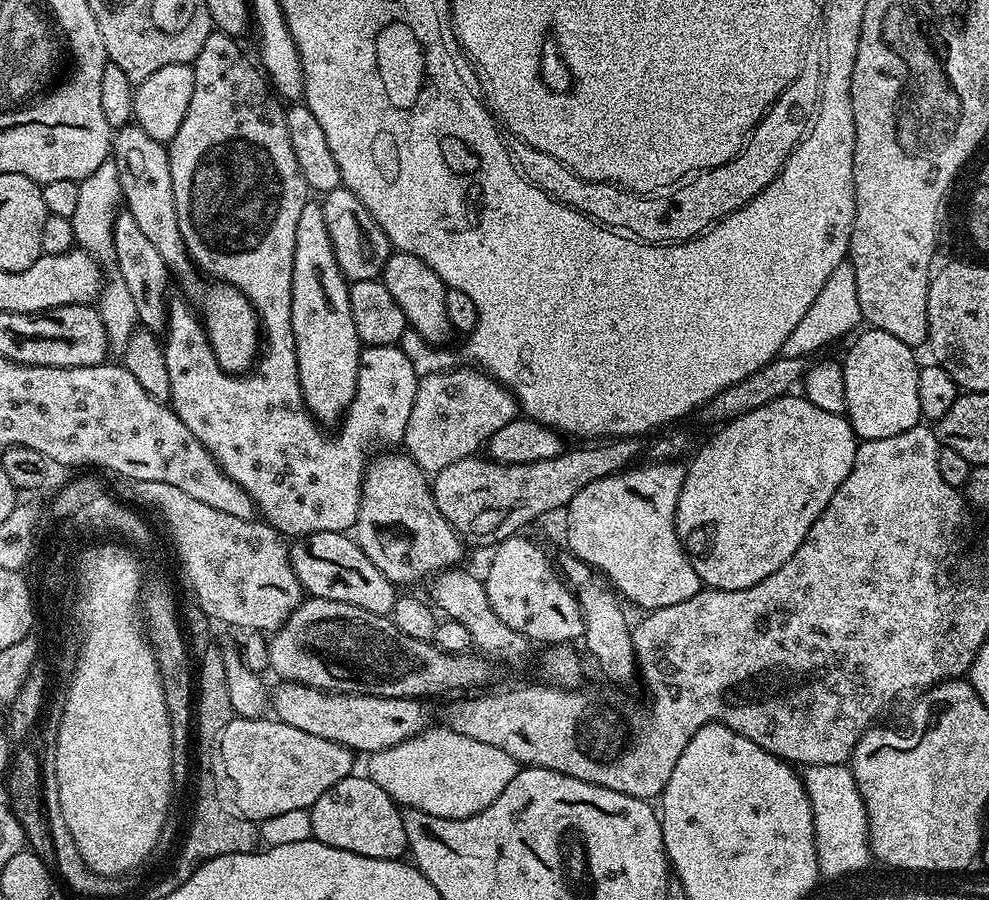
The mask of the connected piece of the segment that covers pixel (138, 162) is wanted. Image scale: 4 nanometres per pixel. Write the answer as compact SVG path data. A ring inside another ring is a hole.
M134 122L124 128L115 129L112 138L112 150L110 159L118 166L118 182L120 183L120 195L123 207L138 222L142 234L150 238L158 254L162 256L162 262L168 268L169 273L180 283L180 288L185 292L187 303L194 309L199 321L204 326L204 333L208 335L208 345L221 368L233 374L244 374L257 363L258 353L262 348L262 328L258 323L255 308L252 303L238 291L233 284L213 282L211 279L202 278L195 264L189 256L182 234L178 230L178 214L174 206L174 186L170 178L170 162L168 161L168 149L161 141L150 138Z

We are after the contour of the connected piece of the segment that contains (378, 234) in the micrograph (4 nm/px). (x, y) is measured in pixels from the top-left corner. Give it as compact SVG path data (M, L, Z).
M343 186L323 193L322 218L326 218L326 230L334 246L334 258L348 281L375 280L384 271L384 264L392 255L392 243L376 225L376 219L362 206L362 202L351 190Z

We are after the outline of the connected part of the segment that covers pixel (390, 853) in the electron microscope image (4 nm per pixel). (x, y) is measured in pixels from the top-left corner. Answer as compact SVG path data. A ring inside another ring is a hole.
M353 774L330 786L330 790L312 804L310 823L313 837L326 846L350 850L366 858L399 860L408 846L401 805L367 775Z

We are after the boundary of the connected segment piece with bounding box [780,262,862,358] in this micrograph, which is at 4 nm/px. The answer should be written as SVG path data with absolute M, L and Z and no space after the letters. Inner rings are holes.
M845 262L836 267L834 272L830 274L830 278L826 278L826 286L822 286L822 290L818 290L818 298L814 298L814 306L810 306L810 310L806 310L802 322L798 322L798 326L794 326L794 334L790 334L786 338L786 342L782 342L780 356L808 358L811 352L816 352L819 348L834 343L847 332L853 331L852 333L855 333L861 324L858 282L854 278L854 266L850 262Z

